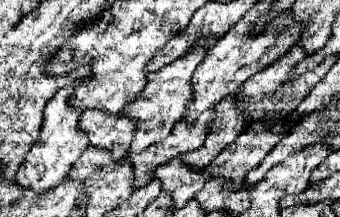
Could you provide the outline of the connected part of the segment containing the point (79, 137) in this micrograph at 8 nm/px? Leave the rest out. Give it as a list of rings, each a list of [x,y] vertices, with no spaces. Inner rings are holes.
[[[84,77],[84,79],[78,79],[78,81],[62,87],[50,99],[50,103],[46,103],[40,137],[34,141],[32,149],[24,155],[24,161],[20,163],[18,173],[16,173],[16,181],[20,185],[30,187],[36,193],[44,193],[44,191],[56,187],[68,175],[70,167],[76,163],[76,159],[82,155],[82,151],[88,147],[86,133],[78,127],[78,119],[80,119],[82,111],[78,111],[78,107],[74,107],[70,103],[70,95],[74,95],[74,87],[78,87],[78,83],[88,83],[88,81],[90,81],[90,77]]]

